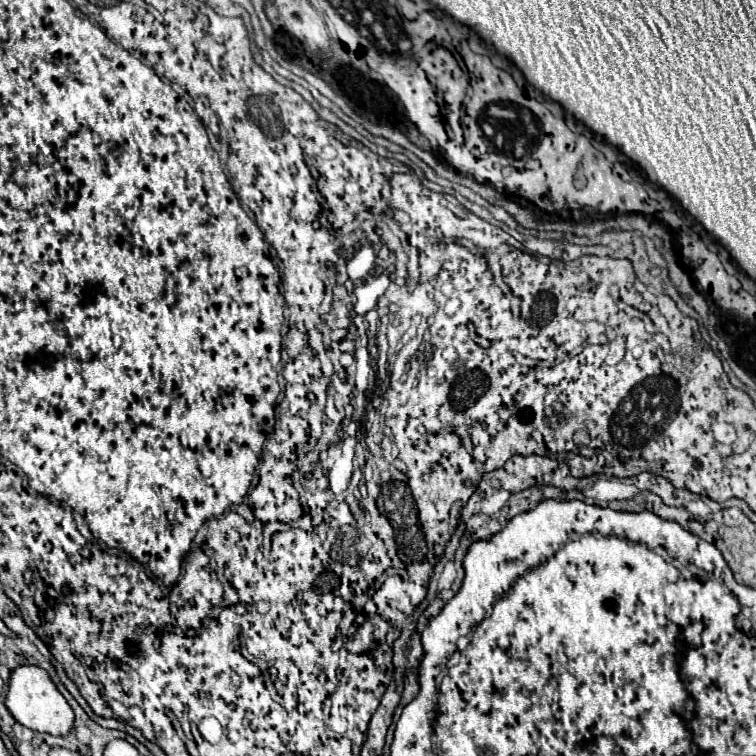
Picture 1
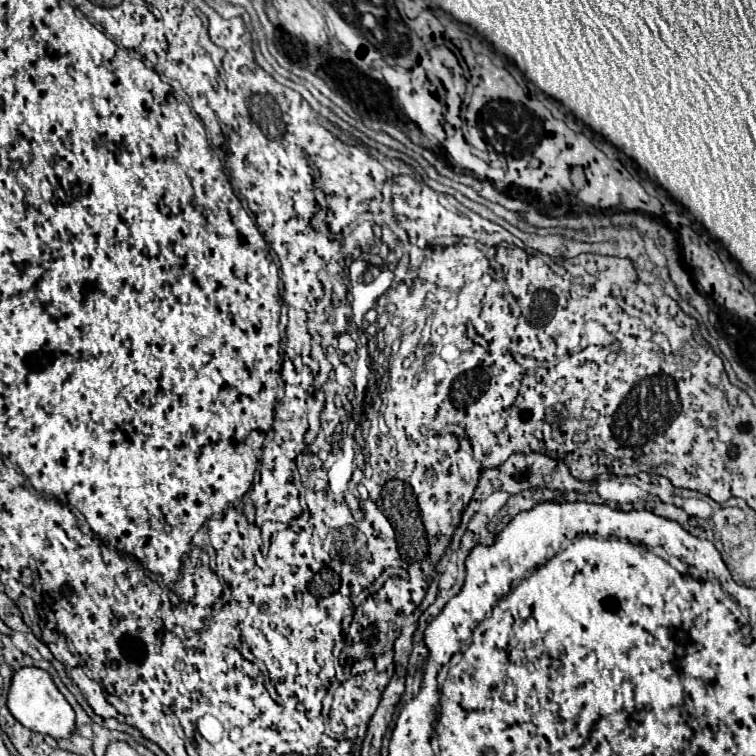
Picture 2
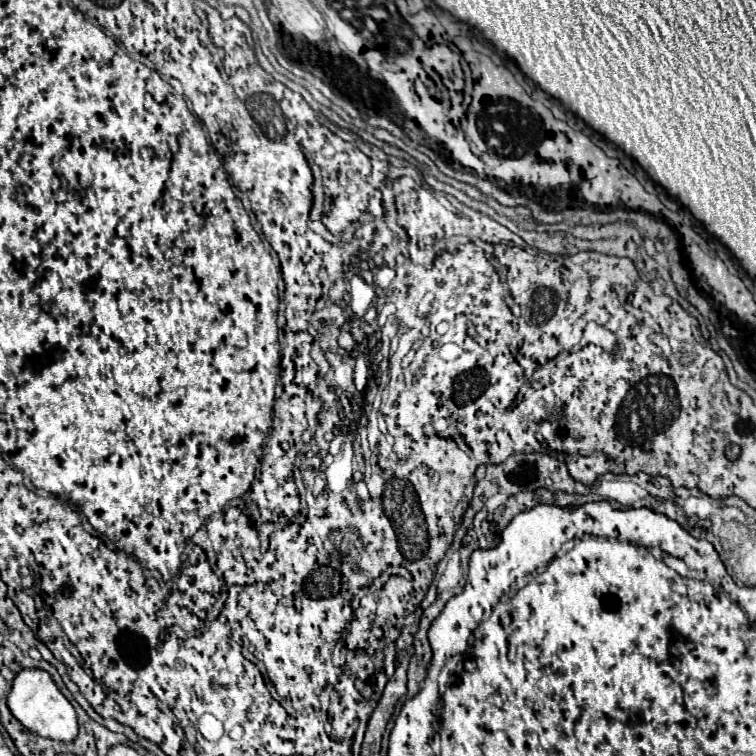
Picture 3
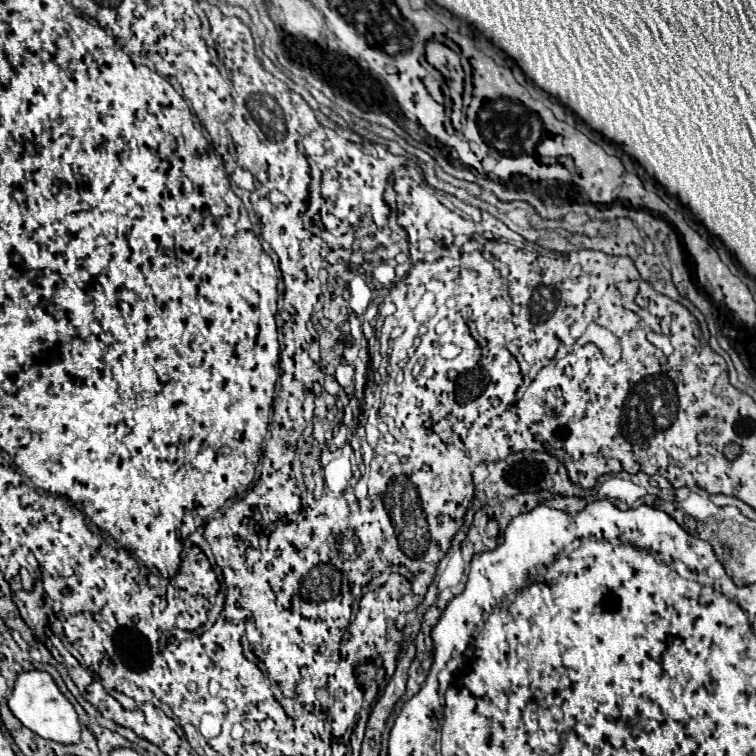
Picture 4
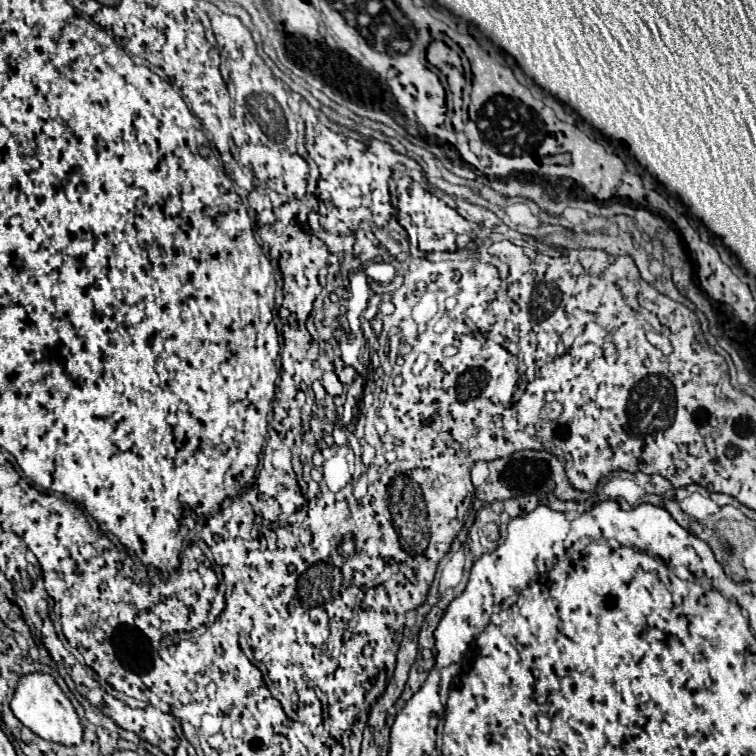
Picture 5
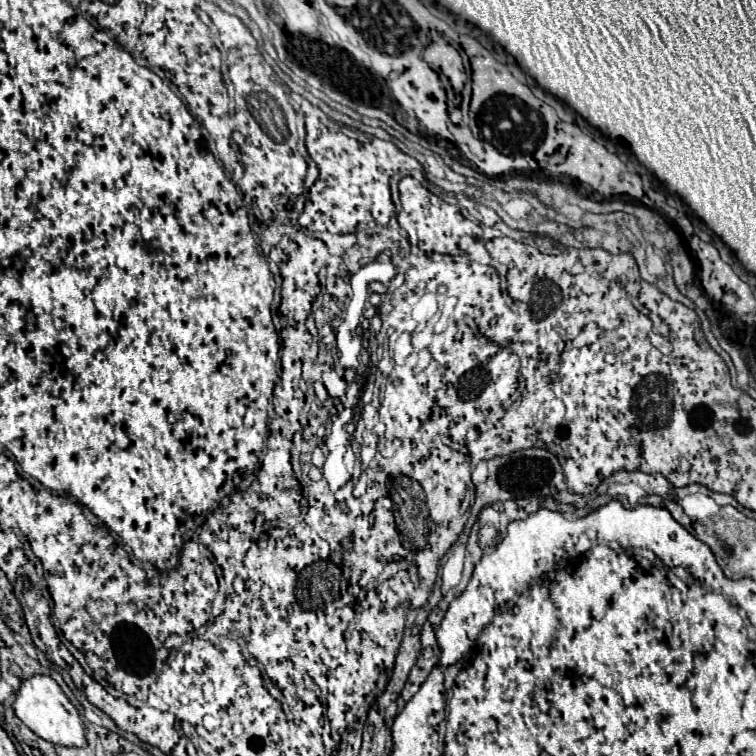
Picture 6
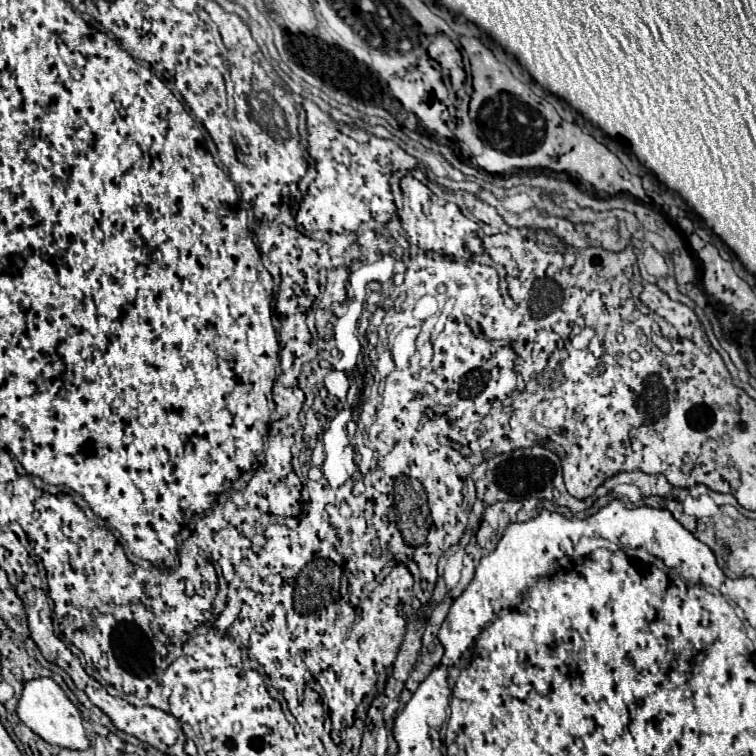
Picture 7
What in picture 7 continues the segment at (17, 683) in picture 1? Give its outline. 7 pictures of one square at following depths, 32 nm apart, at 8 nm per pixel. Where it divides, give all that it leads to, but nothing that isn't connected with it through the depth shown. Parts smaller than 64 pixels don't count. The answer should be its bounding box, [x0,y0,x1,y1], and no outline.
[18,678,90,750]

